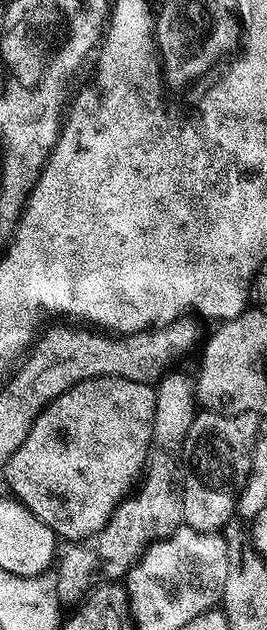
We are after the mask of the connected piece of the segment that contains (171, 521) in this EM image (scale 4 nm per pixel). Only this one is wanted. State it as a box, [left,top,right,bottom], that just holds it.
[55,373,197,604]

